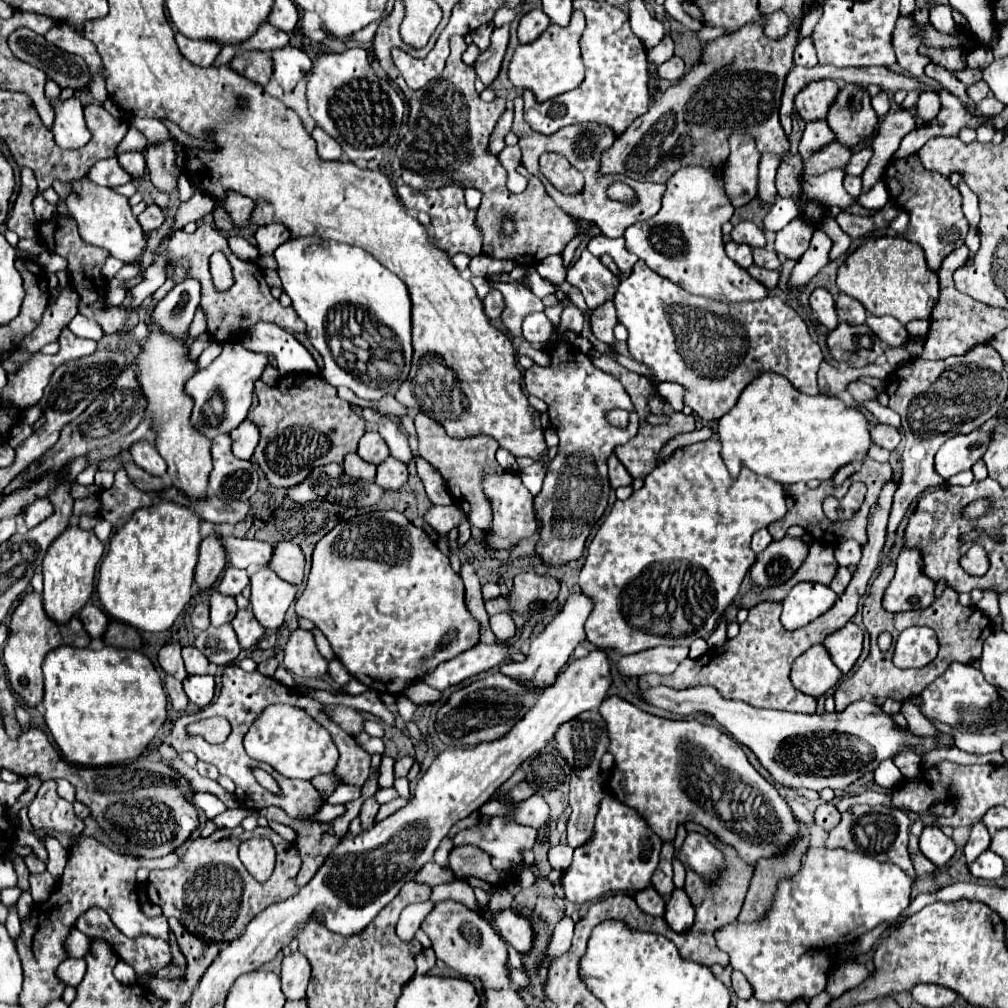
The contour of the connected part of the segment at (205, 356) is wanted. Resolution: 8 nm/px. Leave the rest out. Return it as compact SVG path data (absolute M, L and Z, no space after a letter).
M213 341L212 344L207 349L205 349L197 359L197 371L208 367L211 362L213 362L213 360L219 356L222 348L223 344L221 344L221 342Z

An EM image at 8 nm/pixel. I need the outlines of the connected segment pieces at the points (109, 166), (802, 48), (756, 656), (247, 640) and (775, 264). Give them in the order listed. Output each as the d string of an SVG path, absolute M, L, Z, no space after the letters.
M103 160L103 162L95 164L93 170L89 170L87 176L89 176L95 184L99 184L99 186L109 186L109 188L119 186L119 184L125 184L125 180L131 180L131 178L121 170L121 166L119 166L117 160Z
M805 38L795 48L795 64L799 64L799 66L815 66L817 64L817 56L815 56L815 50L813 50L813 44L809 42L809 38Z
M895 478L881 490L881 498L877 506L869 512L869 524L867 524L867 534L869 540L863 546L863 558L853 574L853 582L849 582L847 590L837 598L833 604L833 610L827 610L821 614L821 618L815 618L807 626L799 630L785 630L781 624L781 602L761 602L759 606L749 608L748 617L741 624L741 632L735 638L725 640L723 646L709 648L701 658L697 660L685 660L681 666L669 674L669 676L659 676L659 674L647 674L639 678L639 692L649 690L653 686L669 686L675 690L685 690L685 688L695 688L695 686L713 686L719 690L719 694L727 700L741 700L753 708L773 708L773 710L787 710L787 712L803 712L803 714L813 714L817 708L815 698L809 698L807 694L801 694L795 690L795 686L789 680L791 674L791 664L811 646L821 644L829 634L845 626L857 612L859 598L865 594L867 584L879 566L881 560L881 550L885 546L885 534L887 534L887 522L889 522L889 512L891 512L891 500L897 490Z
M251 608L247 610L239 610L235 620L231 622L237 638L239 638L239 644L243 648L253 648L263 636L265 636L265 628L259 624L259 620L253 616Z
M755 248L753 260L755 260L755 266L767 268L767 270L779 270L781 268L779 256L773 250L767 250L767 248Z

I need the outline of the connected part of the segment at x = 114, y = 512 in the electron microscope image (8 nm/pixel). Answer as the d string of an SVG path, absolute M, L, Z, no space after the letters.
M123 468L115 472L113 486L107 490L101 490L97 496L101 500L99 516L111 522L115 528L121 528L135 510L147 508L151 504L149 494L135 488Z

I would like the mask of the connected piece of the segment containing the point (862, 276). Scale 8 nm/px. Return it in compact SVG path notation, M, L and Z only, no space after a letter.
M883 236L867 240L847 256L837 272L837 288L845 292L837 300L841 322L863 324L869 312L873 316L893 316L901 324L907 324L931 316L933 302L937 302L939 294L939 278L929 270L921 246L905 238Z

